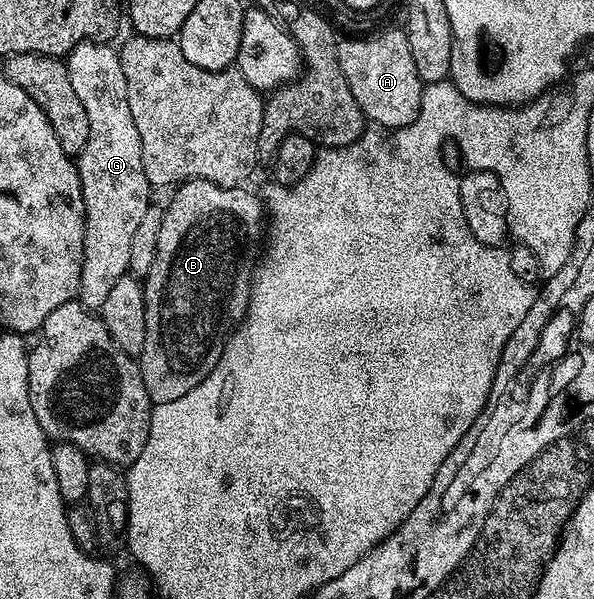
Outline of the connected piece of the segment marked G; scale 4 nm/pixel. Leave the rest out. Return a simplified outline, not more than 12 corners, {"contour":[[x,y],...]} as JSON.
{"contour":[[118,51],[64,59],[88,113],[76,299],[101,309],[152,205]]}

